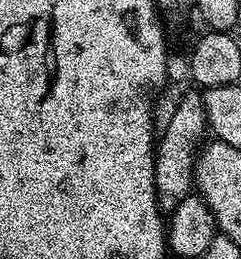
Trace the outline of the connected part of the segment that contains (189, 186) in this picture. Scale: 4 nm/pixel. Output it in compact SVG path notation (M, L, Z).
M199 91L181 95L177 109L171 115L169 124L159 133L158 143L154 148L154 186L161 213L172 213L178 202L182 202L182 198L193 195L196 158L206 140L204 132L206 136L208 131L203 95Z

